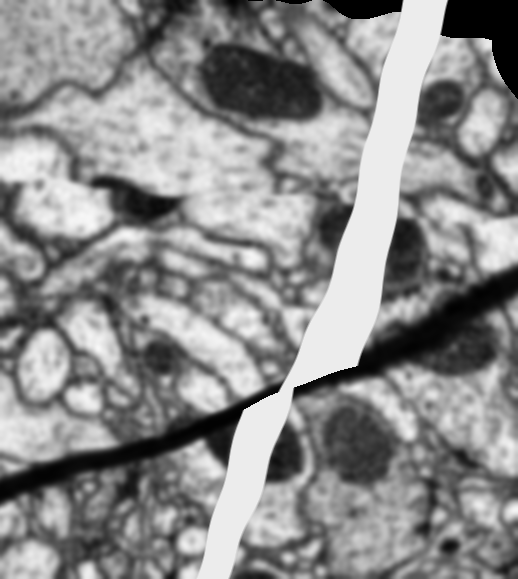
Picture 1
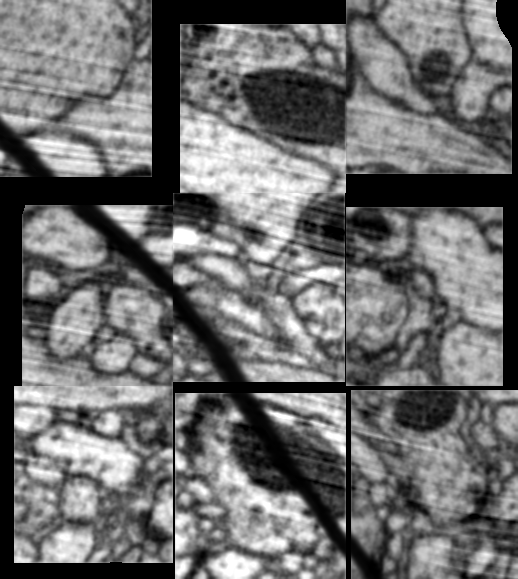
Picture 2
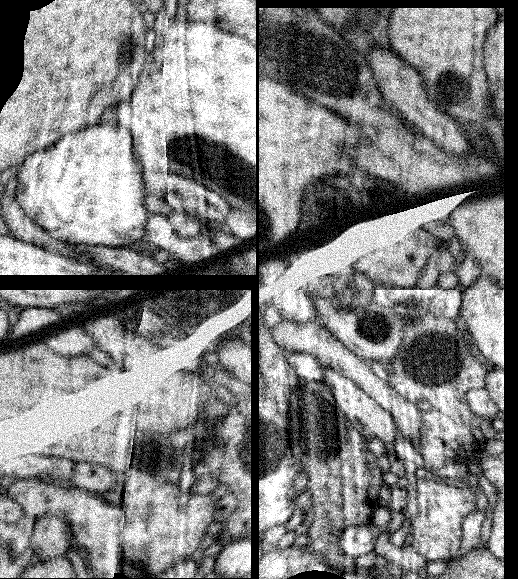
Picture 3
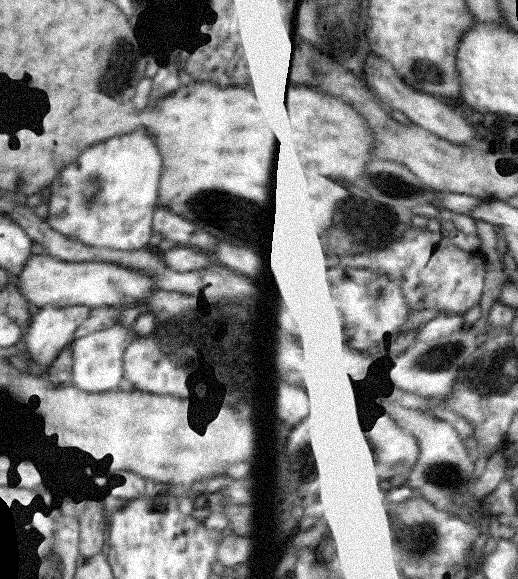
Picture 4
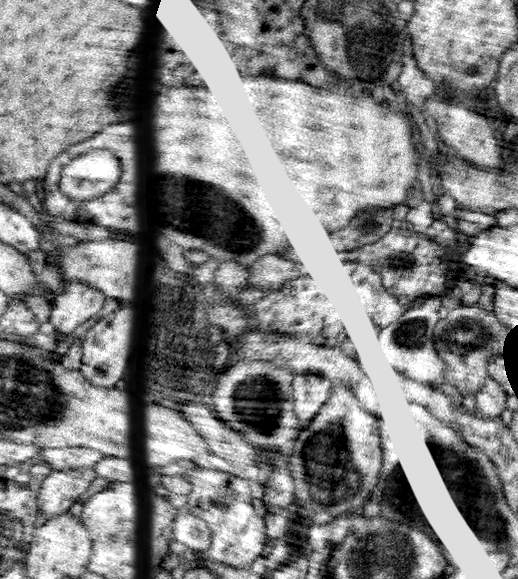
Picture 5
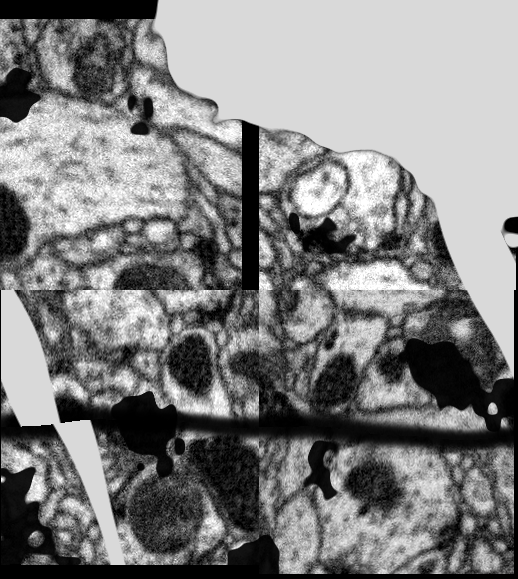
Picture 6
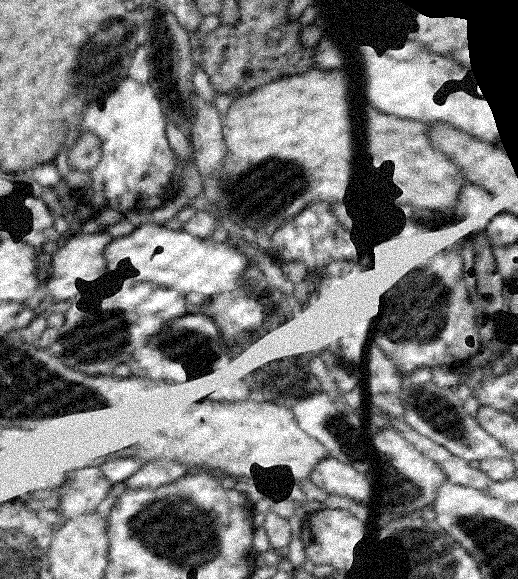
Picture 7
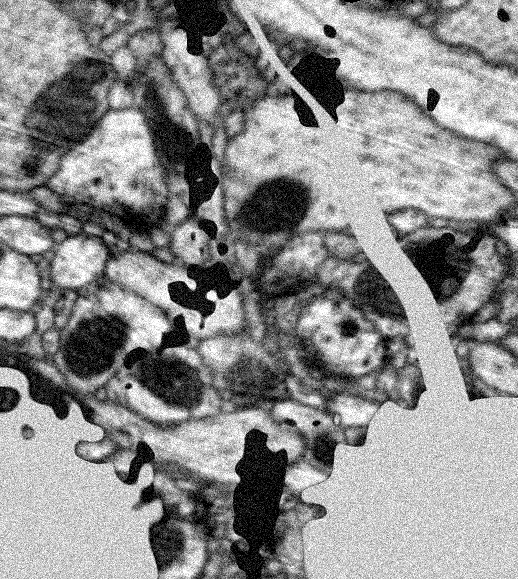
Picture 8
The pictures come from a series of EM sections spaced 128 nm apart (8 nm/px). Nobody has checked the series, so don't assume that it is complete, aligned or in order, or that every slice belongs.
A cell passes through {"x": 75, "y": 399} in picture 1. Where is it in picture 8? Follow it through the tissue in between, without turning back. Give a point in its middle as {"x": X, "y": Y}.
{"x": 110, "y": 319}

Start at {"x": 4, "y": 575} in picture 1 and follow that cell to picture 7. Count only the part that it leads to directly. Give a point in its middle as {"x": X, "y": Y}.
{"x": 78, "y": 557}

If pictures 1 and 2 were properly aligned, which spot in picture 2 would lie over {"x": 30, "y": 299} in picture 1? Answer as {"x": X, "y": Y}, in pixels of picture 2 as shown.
{"x": 70, "y": 275}

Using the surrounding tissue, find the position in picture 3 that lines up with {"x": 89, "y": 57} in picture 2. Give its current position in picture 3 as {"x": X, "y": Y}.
{"x": 107, "y": 58}

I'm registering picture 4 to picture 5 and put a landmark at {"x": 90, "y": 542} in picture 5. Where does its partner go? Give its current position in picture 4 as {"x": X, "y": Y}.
{"x": 116, "y": 568}

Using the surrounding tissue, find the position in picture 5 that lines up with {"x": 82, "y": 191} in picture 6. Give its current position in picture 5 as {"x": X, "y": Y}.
{"x": 361, "y": 185}

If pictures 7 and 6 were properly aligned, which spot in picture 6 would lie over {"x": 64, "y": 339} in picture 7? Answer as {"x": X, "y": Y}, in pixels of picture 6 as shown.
{"x": 316, "y": 385}

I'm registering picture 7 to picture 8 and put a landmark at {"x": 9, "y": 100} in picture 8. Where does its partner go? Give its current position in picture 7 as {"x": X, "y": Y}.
{"x": 36, "y": 48}

